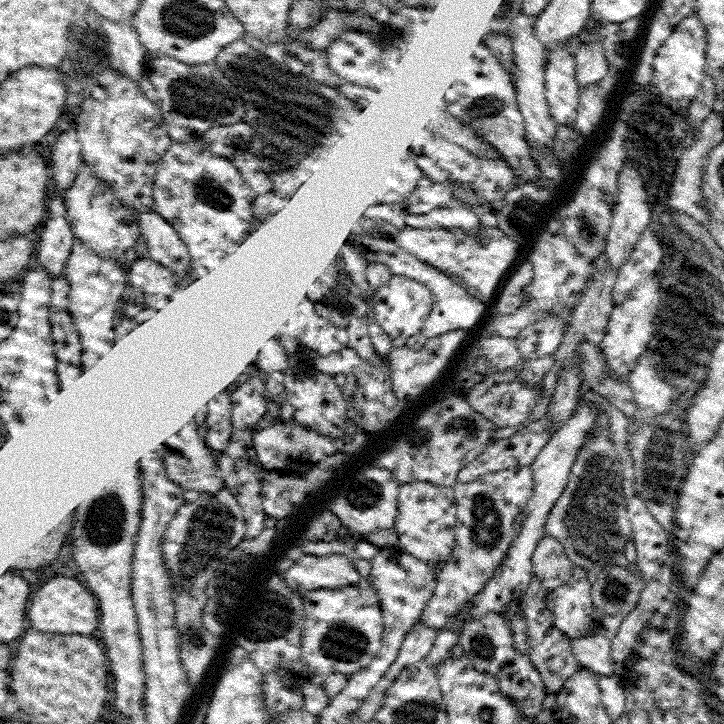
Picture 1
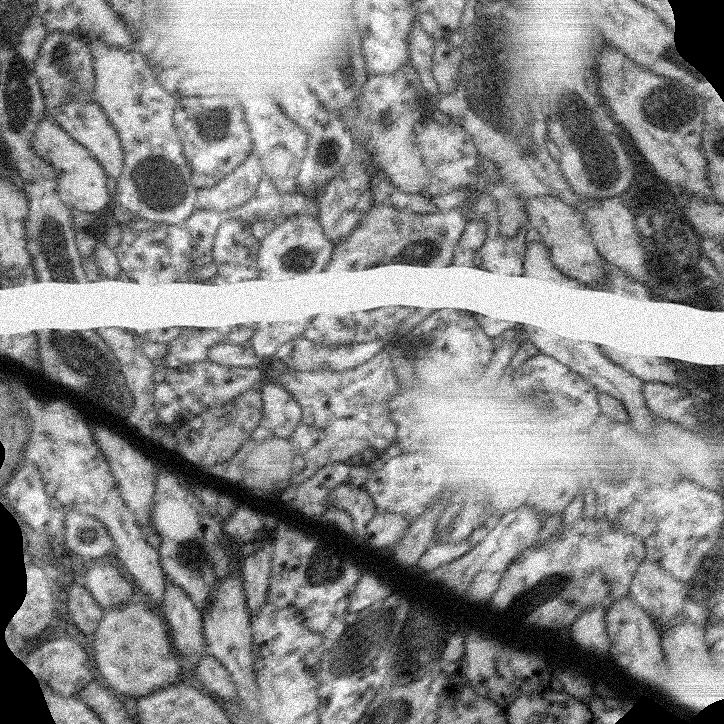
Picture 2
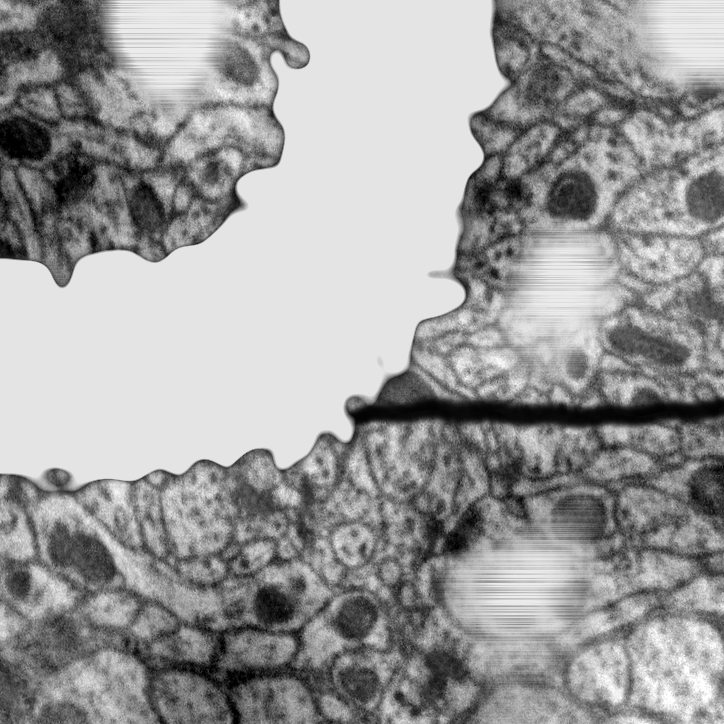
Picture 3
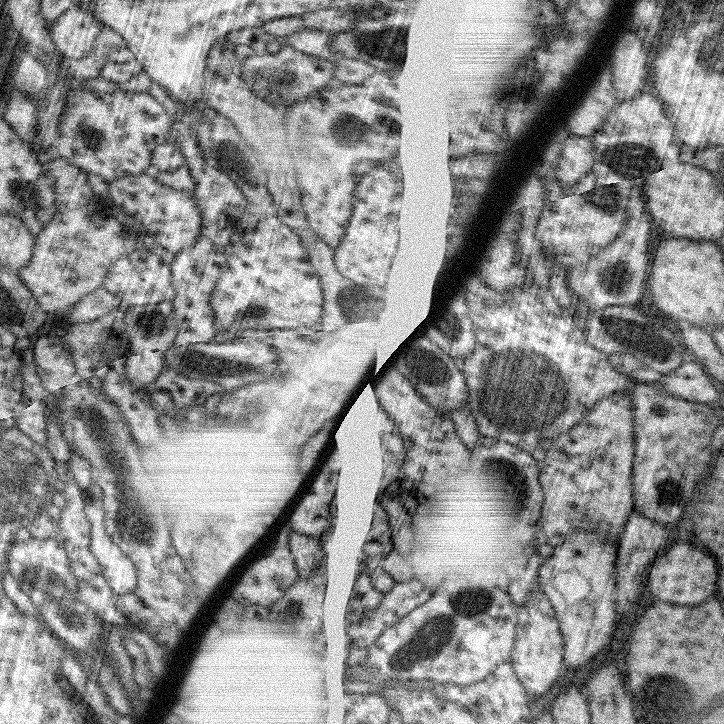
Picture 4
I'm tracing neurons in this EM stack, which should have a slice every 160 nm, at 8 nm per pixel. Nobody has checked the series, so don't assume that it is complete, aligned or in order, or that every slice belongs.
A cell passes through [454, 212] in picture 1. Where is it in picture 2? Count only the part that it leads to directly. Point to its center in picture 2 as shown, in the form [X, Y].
[436, 554]

